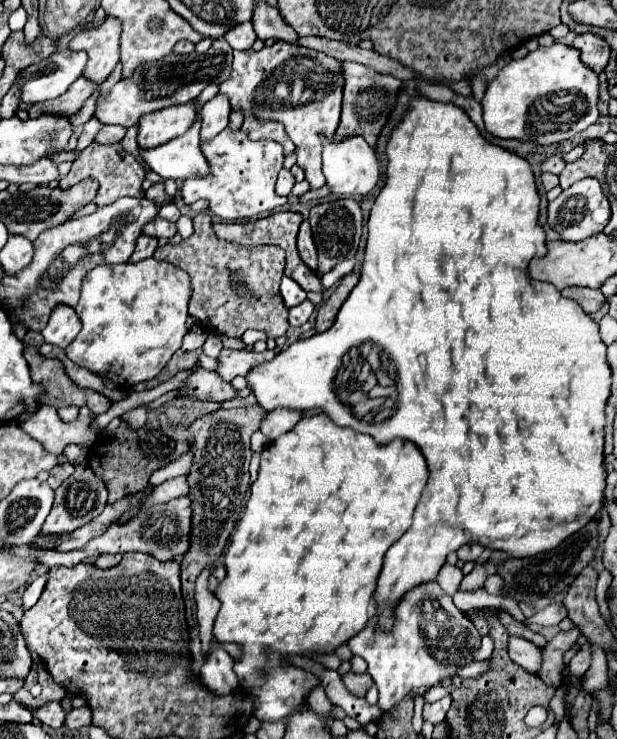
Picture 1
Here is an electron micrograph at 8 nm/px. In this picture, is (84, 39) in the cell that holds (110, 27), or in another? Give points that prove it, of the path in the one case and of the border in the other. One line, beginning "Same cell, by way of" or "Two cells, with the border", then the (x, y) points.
Same cell, by way of (98, 35)

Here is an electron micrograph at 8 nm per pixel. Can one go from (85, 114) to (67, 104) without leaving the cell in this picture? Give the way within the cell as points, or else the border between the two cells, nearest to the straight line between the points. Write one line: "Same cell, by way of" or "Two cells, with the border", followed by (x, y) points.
Two cells, with the border (69, 116), (74, 115), (76, 112), (80, 111), (86, 100), (99, 87)

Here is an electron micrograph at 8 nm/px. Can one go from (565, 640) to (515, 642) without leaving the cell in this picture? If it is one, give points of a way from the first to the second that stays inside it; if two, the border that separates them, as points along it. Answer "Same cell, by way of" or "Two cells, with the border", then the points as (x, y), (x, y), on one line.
Two cells, with the border (538, 674), (539, 670), (541, 669), (543, 661), (542, 648)

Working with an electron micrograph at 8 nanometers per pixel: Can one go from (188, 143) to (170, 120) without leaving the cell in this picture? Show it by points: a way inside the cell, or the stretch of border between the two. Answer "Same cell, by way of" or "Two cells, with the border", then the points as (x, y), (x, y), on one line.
Two cells, with the border (139, 148), (143, 150), (155, 149), (185, 134), (187, 130), (190, 130), (196, 124), (197, 109)

